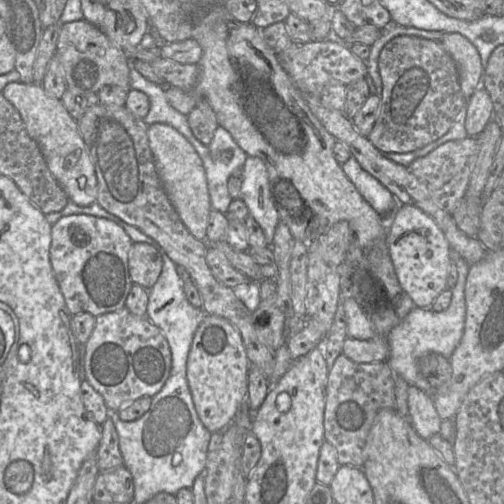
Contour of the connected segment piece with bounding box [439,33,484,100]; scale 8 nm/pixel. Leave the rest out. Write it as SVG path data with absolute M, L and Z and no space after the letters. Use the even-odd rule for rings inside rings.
M443 33L439 43L455 61L461 90L468 100L483 82L484 68L478 50L459 33Z

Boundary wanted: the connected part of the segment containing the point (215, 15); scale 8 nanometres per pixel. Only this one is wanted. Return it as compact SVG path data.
M223 2L213 5L200 19L200 21L196 24L192 31L191 39L194 39L199 43L203 52L200 62L198 63L198 81L196 85L188 91L173 86L166 86L165 94L168 103L181 114L188 116L199 101L206 100L210 104L216 115L218 125L225 128L231 134L235 142L247 154L247 156L258 157L264 162L268 172L271 199L278 212L279 220L284 222L288 226L291 235L295 241L300 241L308 245L317 240L320 236L324 235L334 224L340 221L347 221L349 223L349 226L353 232L353 240L346 252L345 259L343 261L343 269L344 272L347 274L349 280L351 280L351 282L353 283L352 298L356 300L363 312L368 317L375 332L375 336L372 339L368 340L358 340L355 338L347 337L343 345L343 354L356 363L387 361L389 357L389 345L387 342L387 335L407 316L407 314L415 307L415 305L409 295L400 286L397 275L395 273L394 266L389 255L388 246L385 241L385 235L387 232L387 224L385 223L385 218L379 215L373 209L373 207L360 195L353 183L343 172L342 166L336 161L333 153L334 145L336 144L337 140L325 129L322 123L311 112L306 101L304 100L304 96L298 90L289 75L282 67L278 59L278 54L276 54L265 43L260 29L254 26L252 22L242 23L235 20L227 11Z

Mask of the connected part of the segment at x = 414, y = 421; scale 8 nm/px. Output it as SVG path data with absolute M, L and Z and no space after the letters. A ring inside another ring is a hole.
M416 386L408 388L410 422L417 434L425 440L440 432L442 419L433 399Z

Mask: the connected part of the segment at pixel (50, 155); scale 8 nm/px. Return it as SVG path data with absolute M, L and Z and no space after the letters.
M20 81L7 84L1 93L19 112L29 136L37 143L51 174L69 200L79 206L95 203L97 178L94 164L76 120L61 100L49 96L41 84Z

